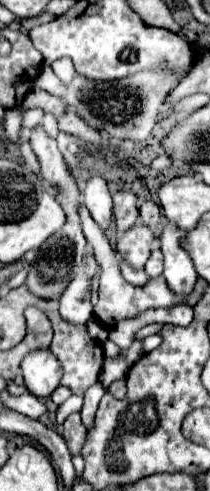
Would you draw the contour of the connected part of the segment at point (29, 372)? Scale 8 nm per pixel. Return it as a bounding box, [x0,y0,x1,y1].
[22,350,62,398]

